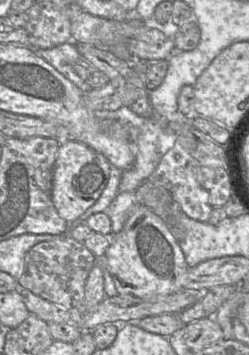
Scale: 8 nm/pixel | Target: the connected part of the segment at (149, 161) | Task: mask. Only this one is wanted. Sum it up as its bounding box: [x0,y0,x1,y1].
[97,106,163,192]

